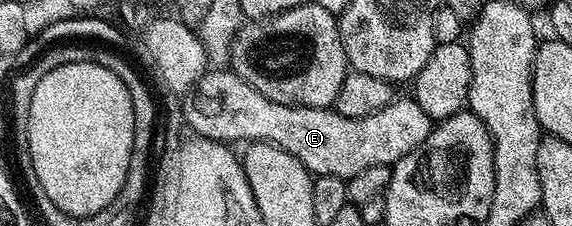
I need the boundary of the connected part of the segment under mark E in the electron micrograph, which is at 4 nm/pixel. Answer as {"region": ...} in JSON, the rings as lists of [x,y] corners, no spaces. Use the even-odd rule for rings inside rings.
{"region":[[[208,70],[199,79],[198,84],[191,89],[185,97],[186,102],[181,105],[185,123],[195,137],[203,140],[246,140],[245,142],[265,142],[274,147],[292,154],[292,158],[307,168],[314,176],[335,176],[348,181],[360,170],[368,170],[368,166],[380,166],[381,164],[395,165],[400,158],[404,158],[412,150],[423,147],[426,139],[432,131],[432,121],[424,110],[413,98],[395,98],[390,101],[384,110],[376,110],[376,114],[368,114],[368,118],[344,118],[333,107],[328,108],[297,108],[280,102],[272,102],[260,94],[244,78],[236,73],[223,70],[214,72]]]}

